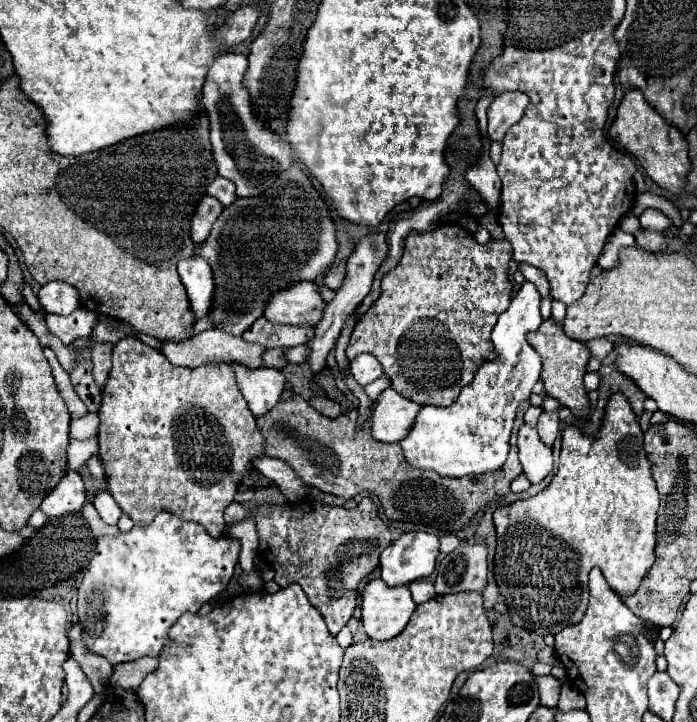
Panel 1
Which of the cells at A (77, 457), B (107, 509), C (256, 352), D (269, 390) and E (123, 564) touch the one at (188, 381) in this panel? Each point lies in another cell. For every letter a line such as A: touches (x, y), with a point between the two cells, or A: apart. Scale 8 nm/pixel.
A: touches (97, 445)
B: touches (115, 500)
C: touches (189, 366)
D: touches (241, 392)
E: touches (184, 520)

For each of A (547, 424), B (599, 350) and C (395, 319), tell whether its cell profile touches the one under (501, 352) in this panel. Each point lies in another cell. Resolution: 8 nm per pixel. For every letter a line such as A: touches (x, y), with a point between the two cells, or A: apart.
A: apart
B: apart
C: touches (479, 366)

